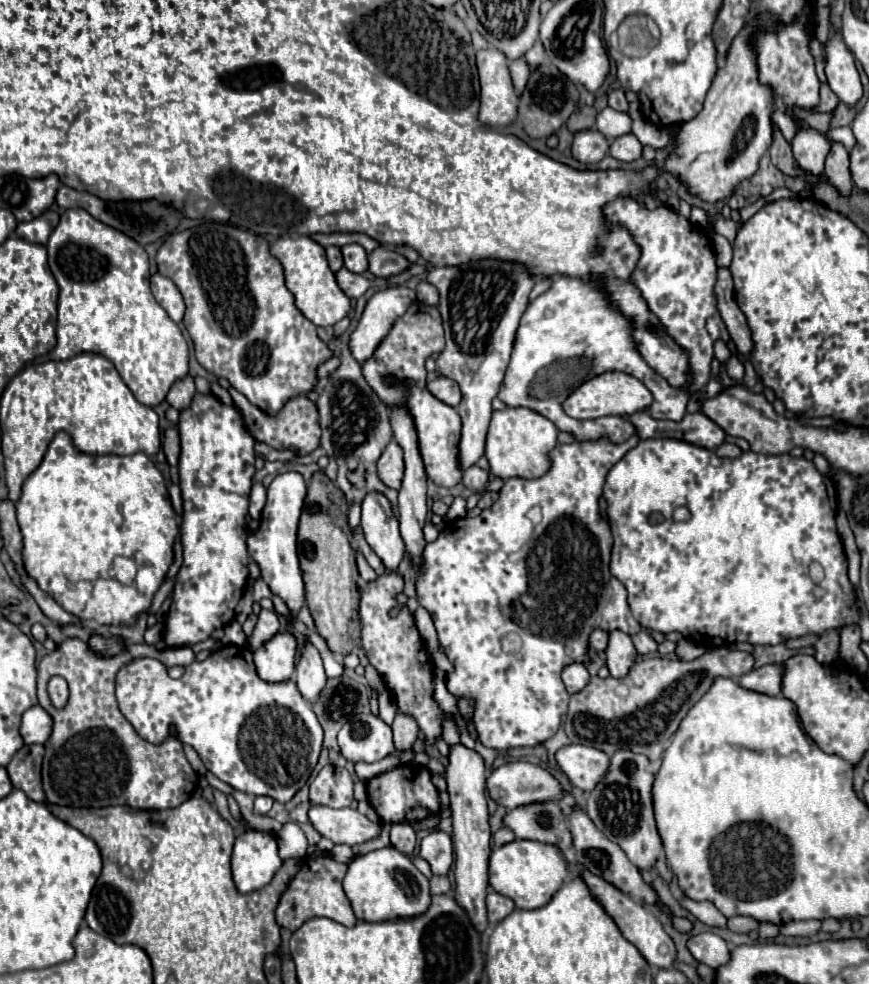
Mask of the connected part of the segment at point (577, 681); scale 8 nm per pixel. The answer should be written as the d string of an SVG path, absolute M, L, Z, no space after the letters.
M572 662L562 670L562 682L570 694L580 692L588 684L588 680L590 680L590 674L586 666L580 662Z

